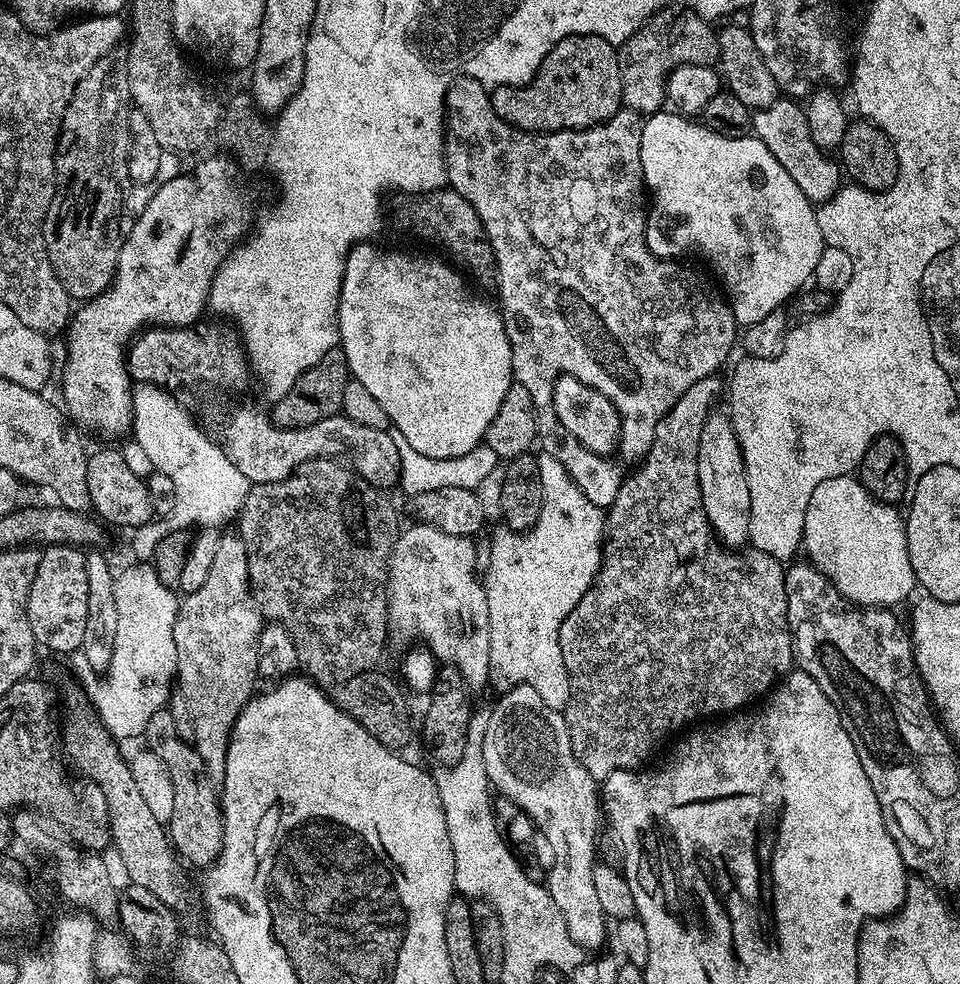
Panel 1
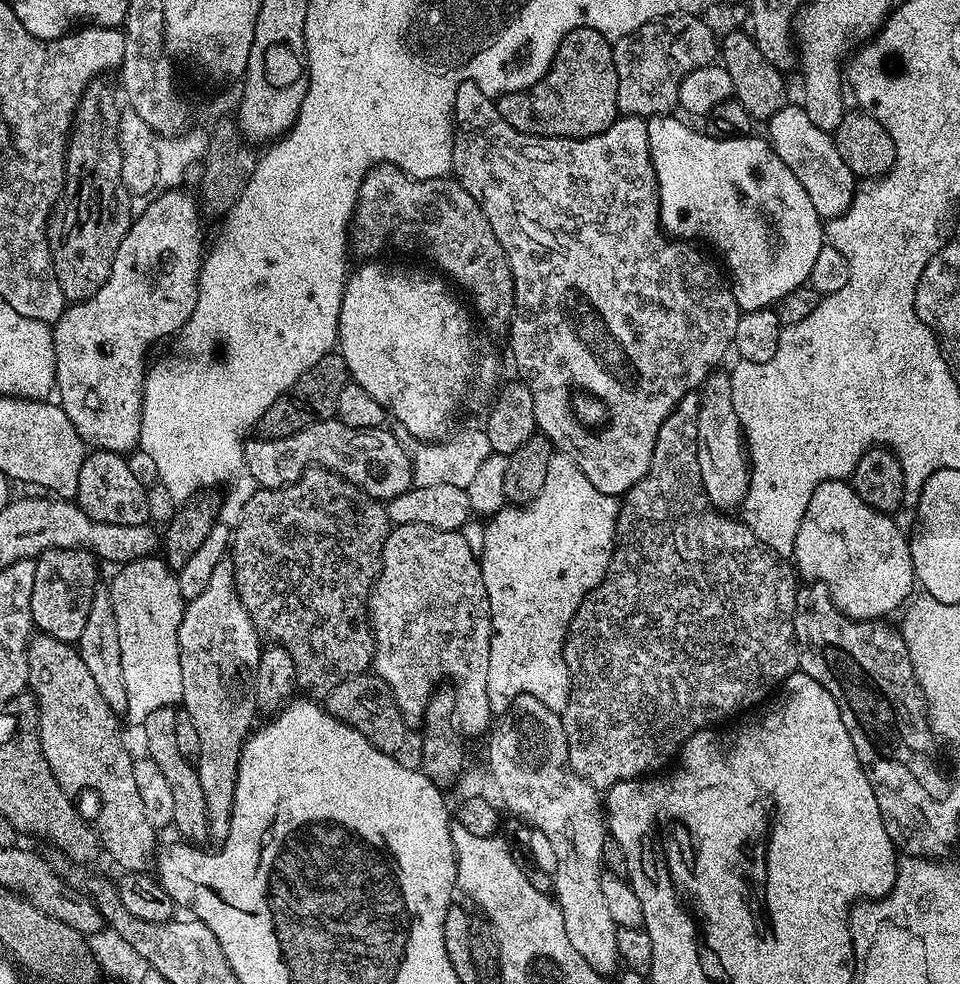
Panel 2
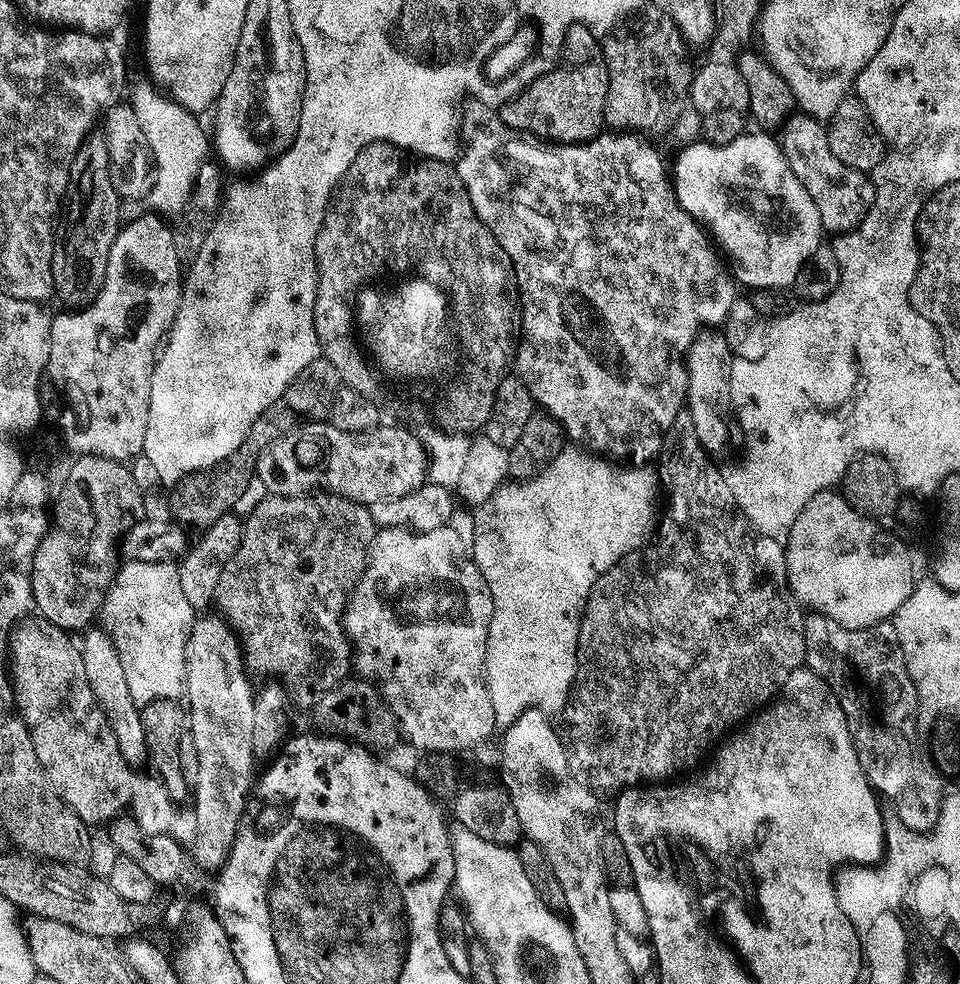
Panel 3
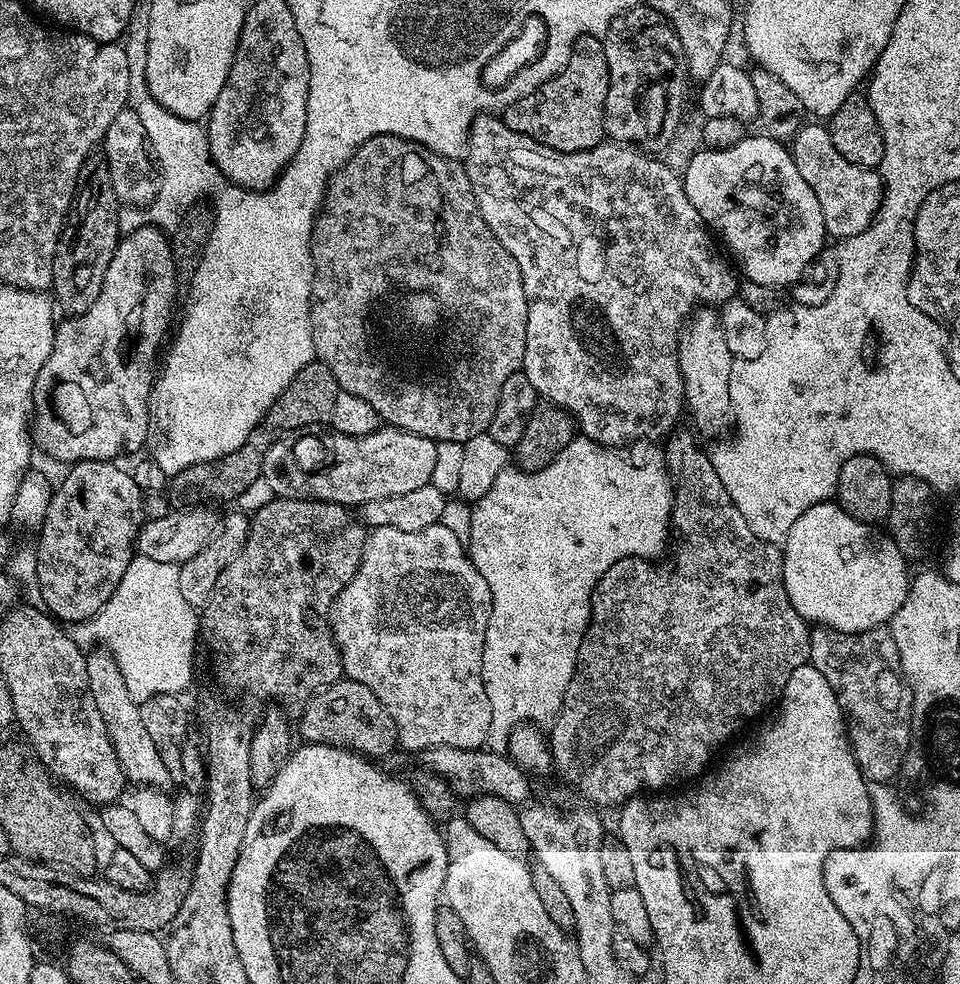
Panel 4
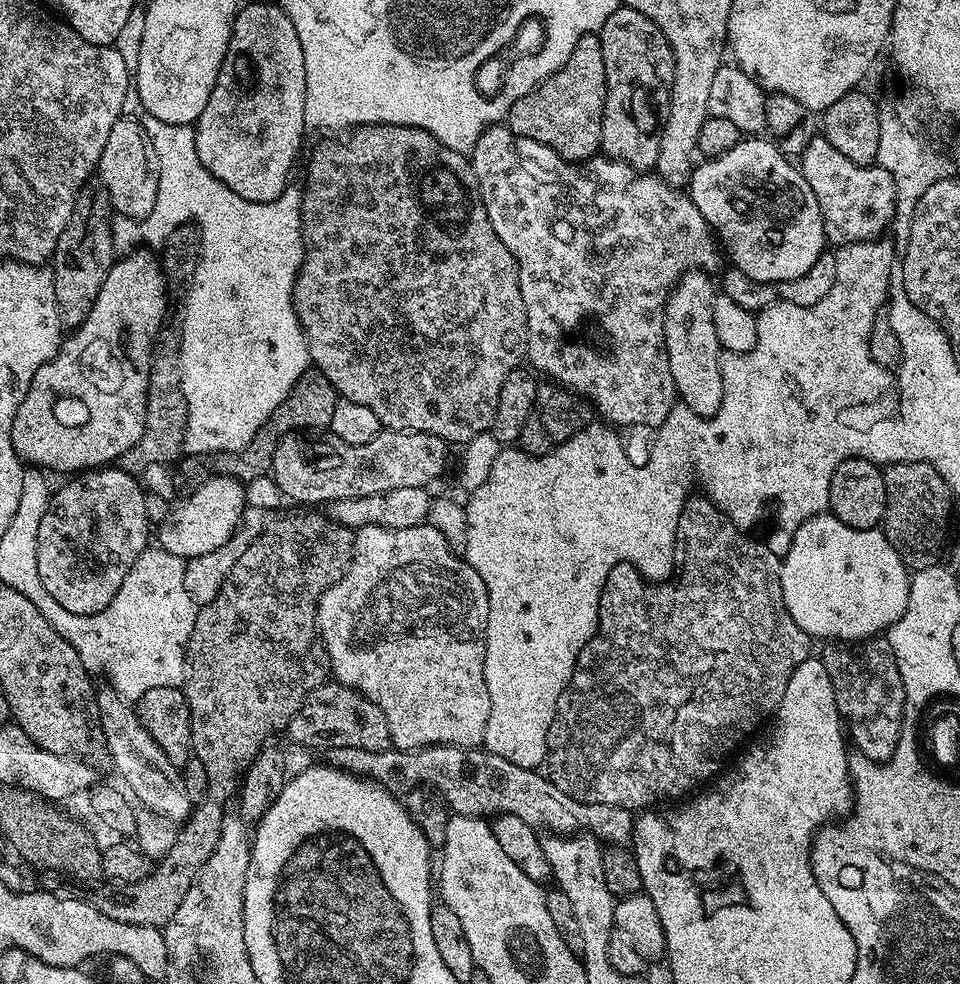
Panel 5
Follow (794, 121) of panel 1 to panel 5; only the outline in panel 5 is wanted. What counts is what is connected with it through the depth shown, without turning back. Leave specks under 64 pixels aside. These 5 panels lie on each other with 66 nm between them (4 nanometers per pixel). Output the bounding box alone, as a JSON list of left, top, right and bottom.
[798,134,896,247]

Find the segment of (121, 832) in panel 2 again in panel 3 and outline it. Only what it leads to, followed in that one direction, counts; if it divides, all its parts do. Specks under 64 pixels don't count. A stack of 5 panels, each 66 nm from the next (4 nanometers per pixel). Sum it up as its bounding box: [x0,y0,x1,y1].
[7,614,134,822]

